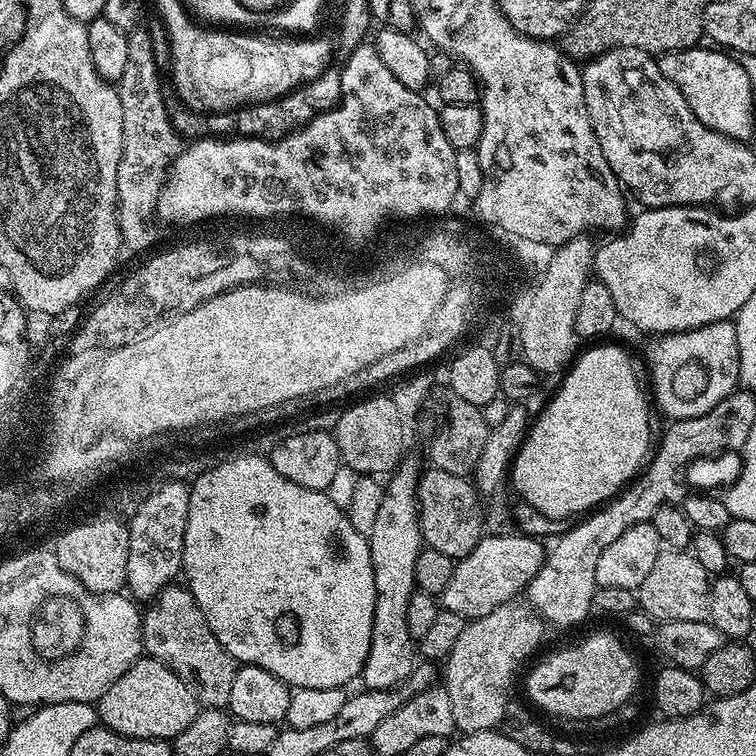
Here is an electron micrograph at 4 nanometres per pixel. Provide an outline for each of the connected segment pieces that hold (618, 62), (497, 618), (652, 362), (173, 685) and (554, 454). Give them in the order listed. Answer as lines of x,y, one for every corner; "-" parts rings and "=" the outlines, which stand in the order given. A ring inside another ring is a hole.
612,48
587,61
582,71
586,110
606,162
610,162
616,171
621,185
641,200
641,205
668,208
668,192
672,192
668,184
676,180
676,176
672,176
672,156
676,156
676,152
680,152
688,140
708,140
708,128
698,122
696,115
688,109
684,95
664,77
653,53
637,48
=
524,602
503,604
490,614
465,623
458,642
454,642
442,664
442,687
450,694
454,722
461,733
490,732
503,725
516,671
539,646
544,628
545,621
=
732,320
714,322
689,332
669,332
655,337
648,348
648,368
652,371
654,404
672,420
698,418
722,398
737,391
740,384
738,334
=
151,658
136,661
118,682
102,694
98,702
98,720
105,728
113,728
123,736
146,738
147,740
171,741
190,722
194,722
198,705
192,691
184,685
182,678
174,674
162,662
=
608,342
592,346
597,348
590,349
580,361
577,359
567,369
566,375
559,381
561,384
556,397
549,402
548,409
537,420
535,417
524,437
524,445
512,462
510,484
516,487
516,492
520,495
517,497
523,503
542,510
542,514
550,514
550,518
566,520
599,509
625,485
636,479
645,467
653,447
652,416
648,413
650,400
646,392
644,397
644,392
640,389
636,368
626,349
619,348
616,344
604,343

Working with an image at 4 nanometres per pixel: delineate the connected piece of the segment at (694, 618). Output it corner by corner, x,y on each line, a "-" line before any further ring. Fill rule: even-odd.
665,547
658,554
650,574
638,589
638,608
653,617
656,622
698,622
710,617
712,580
709,572
692,556
691,551

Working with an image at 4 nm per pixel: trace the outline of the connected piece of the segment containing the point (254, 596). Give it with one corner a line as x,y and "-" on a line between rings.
236,454
214,465
212,469
206,470
191,481
188,497
190,506
186,514
182,569
183,575
185,577
188,575
186,587
191,592
194,602
198,602
210,630
214,630
214,638
222,642
222,646
232,655
232,659
241,665
253,664
262,666
262,670
270,670
270,674
282,678
282,682
286,682
291,689
344,688
355,676
357,679
363,673
366,654
370,650
370,630
374,622
376,591
367,539
351,525
347,511
336,506
327,492
306,490
298,486
298,482
282,478
282,474
274,470
272,461
267,455
257,454

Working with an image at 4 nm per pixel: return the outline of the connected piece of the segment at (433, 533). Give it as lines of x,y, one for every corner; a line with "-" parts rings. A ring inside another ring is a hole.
429,467
420,477
420,485
416,487
416,505
420,515
420,532
424,535
427,547
438,550
449,556
453,562
461,560
485,535
484,516
480,513
481,493
476,491
476,485
468,476
450,474
435,467

